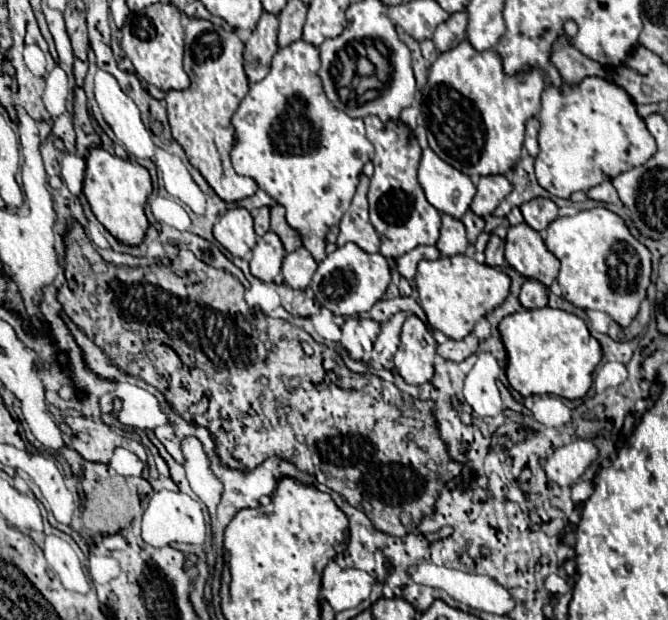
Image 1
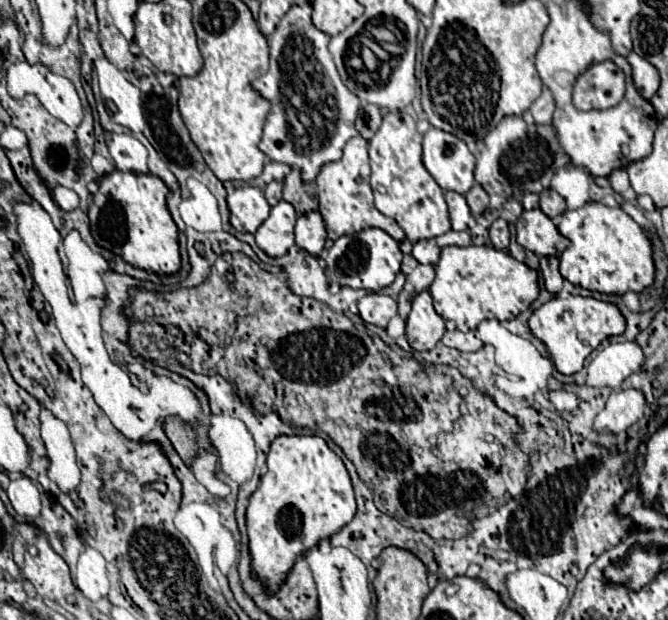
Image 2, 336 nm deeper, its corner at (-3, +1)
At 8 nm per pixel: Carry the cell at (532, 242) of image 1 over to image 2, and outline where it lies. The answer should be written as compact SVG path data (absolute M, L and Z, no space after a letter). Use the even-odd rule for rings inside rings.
M542 209L524 211L516 221L516 239L522 247L540 257L560 255L568 247L568 239L560 235L552 219Z

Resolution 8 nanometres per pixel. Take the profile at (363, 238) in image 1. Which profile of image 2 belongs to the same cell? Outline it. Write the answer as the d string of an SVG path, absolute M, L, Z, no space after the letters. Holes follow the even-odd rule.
M360 135L352 137L344 145L344 155L340 161L332 161L322 165L318 177L316 177L316 187L318 187L318 197L320 197L320 213L326 221L328 237L336 241L342 235L352 235L358 233L360 229L366 227L378 227L384 229L388 235L392 235L396 241L404 241L406 233L402 227L392 221L390 217L382 215L374 207L374 197L370 189L370 165L368 165L368 141Z

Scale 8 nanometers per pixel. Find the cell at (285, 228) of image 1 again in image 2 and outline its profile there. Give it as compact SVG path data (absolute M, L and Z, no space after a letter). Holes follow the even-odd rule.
M292 169L286 175L286 181L284 181L284 199L290 201L296 207L298 215L304 215L304 213L308 213L312 209L318 209L316 185L302 181L298 169Z

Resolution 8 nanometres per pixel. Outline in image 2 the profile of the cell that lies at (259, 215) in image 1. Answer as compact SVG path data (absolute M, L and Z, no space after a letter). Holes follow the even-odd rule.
M272 181L272 183L264 189L264 195L266 195L266 199L268 199L270 205L276 205L276 203L282 199L282 183Z

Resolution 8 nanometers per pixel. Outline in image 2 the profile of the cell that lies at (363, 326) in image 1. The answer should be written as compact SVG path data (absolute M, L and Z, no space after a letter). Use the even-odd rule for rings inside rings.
M368 293L366 297L362 297L358 303L358 311L366 323L378 327L386 327L388 321L398 313L396 299L384 293Z

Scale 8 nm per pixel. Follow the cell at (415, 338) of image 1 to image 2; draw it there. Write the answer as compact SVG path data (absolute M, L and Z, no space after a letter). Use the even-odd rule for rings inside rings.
M422 291L412 301L412 311L406 319L406 337L416 351L432 349L444 335L444 319L434 311L432 297Z

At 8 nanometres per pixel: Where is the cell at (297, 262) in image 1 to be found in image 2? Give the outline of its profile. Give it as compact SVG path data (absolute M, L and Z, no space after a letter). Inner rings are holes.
M310 211L296 221L296 245L312 255L320 255L326 241L326 225L318 211Z

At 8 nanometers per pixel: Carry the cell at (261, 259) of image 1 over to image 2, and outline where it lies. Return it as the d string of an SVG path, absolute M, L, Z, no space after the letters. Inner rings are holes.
M278 201L256 231L256 243L270 257L282 257L294 245L296 211L288 201Z

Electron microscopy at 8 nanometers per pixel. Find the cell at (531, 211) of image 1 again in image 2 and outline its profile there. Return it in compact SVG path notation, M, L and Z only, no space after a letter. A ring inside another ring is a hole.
M546 189L544 193L540 193L540 209L544 209L544 213L554 219L566 211L566 201L554 189Z

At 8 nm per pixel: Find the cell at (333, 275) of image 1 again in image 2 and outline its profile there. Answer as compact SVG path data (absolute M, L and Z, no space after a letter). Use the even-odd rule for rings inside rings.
M368 227L354 235L344 235L336 239L326 257L326 269L334 283L368 291L380 291L388 287L394 281L396 273L400 271L400 263L402 263L400 243L392 239L386 231L376 227Z

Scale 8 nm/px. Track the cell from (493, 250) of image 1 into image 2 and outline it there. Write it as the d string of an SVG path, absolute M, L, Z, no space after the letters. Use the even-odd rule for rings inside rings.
M498 217L498 219L492 223L492 227L490 227L490 241L492 241L492 245L494 245L496 249L500 249L500 251L508 247L510 229L508 229L508 223L506 223L502 217Z

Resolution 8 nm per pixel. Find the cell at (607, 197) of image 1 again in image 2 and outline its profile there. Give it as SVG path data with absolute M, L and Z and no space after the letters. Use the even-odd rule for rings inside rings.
M616 169L616 171L612 171L612 173L608 175L608 179L610 179L610 185L612 185L612 189L614 189L616 193L624 193L624 191L630 187L626 169Z

